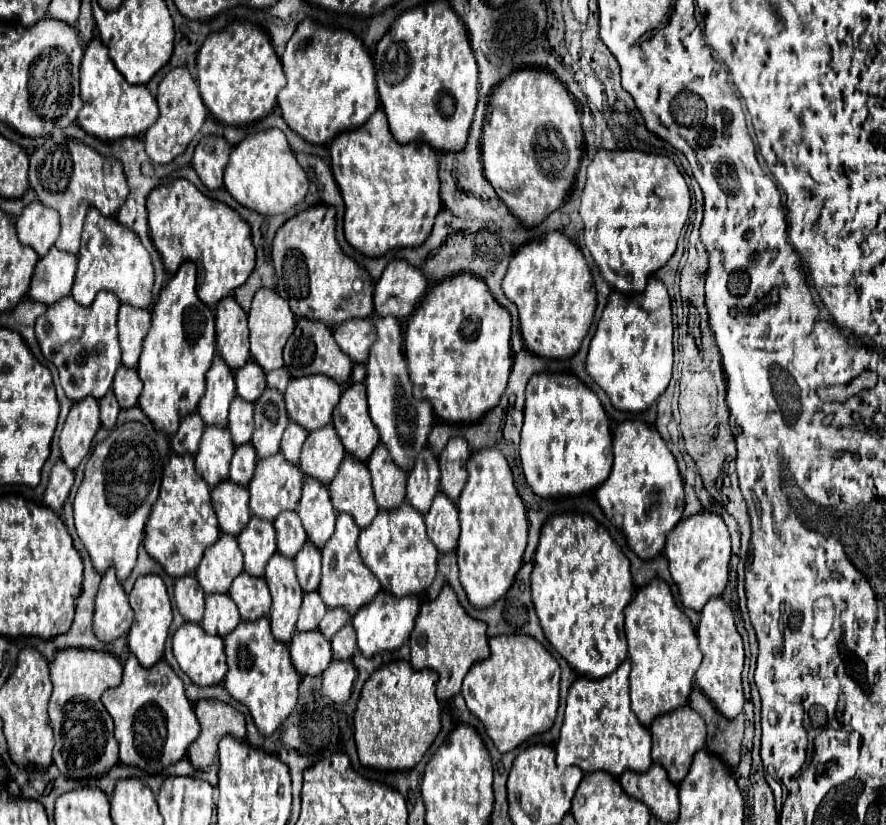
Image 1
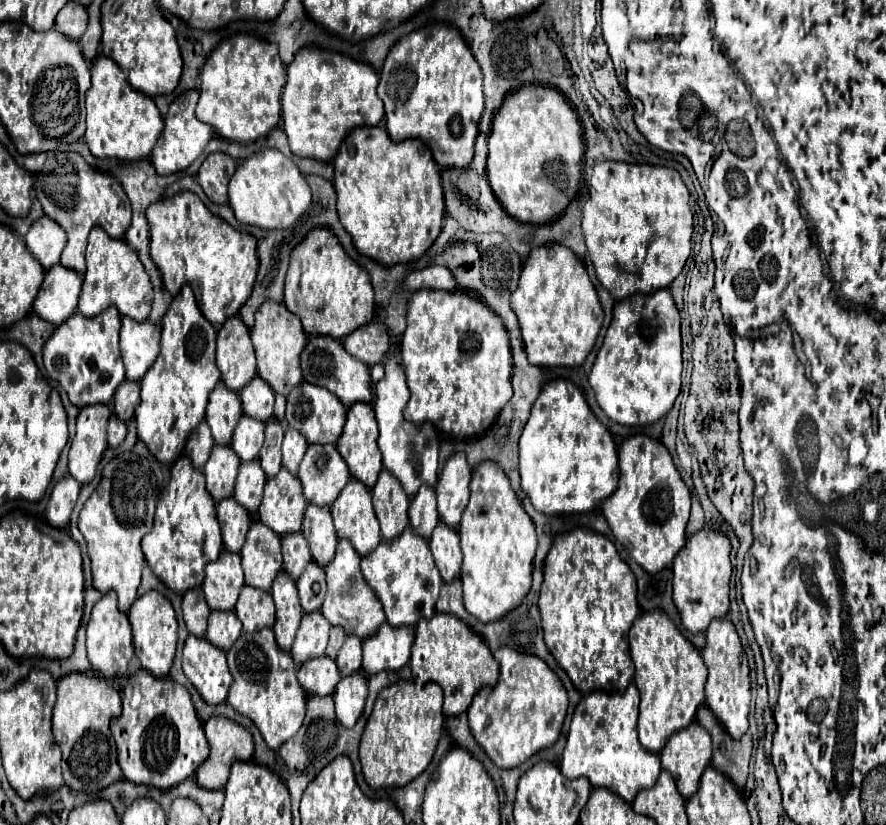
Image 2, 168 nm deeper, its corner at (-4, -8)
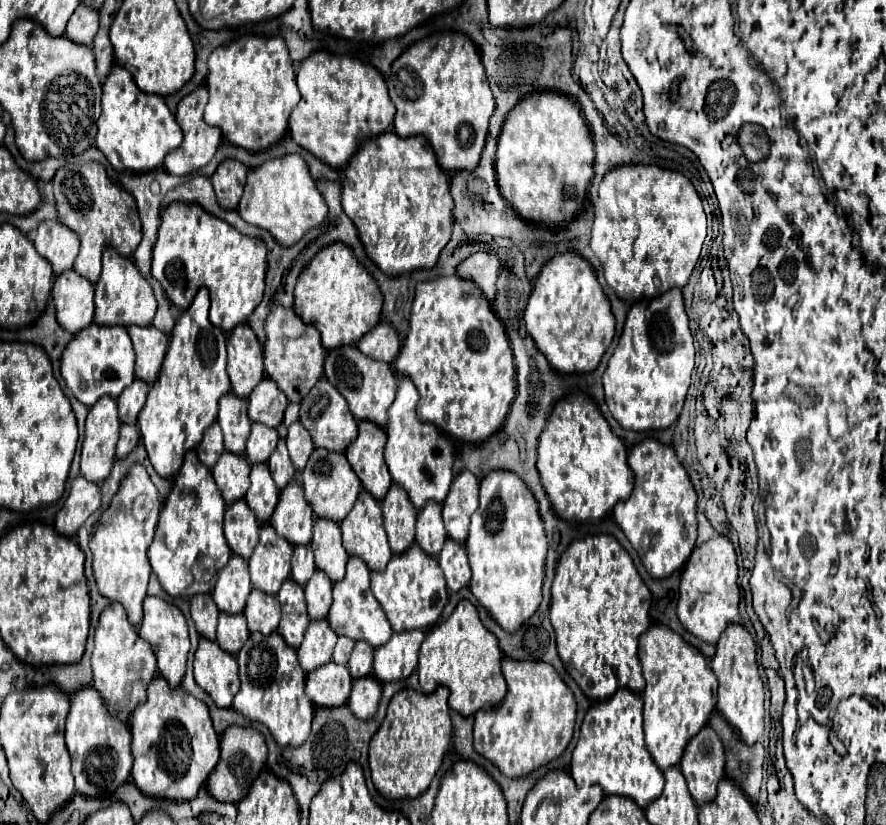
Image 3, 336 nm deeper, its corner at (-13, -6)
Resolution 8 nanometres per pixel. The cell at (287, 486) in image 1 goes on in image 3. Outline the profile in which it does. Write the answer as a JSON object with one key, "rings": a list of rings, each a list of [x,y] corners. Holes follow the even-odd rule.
{"rings":[[[292,481],[284,491],[280,491],[280,499],[270,525],[288,543],[306,545],[312,539],[312,523],[312,509],[306,505],[300,483]]]}

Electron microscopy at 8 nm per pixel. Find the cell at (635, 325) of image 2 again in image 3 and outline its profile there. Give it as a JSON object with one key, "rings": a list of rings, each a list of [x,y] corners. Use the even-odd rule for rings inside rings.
{"rings":[[[674,287],[652,299],[652,315],[648,315],[648,301],[634,303],[628,311],[620,343],[602,377],[606,405],[612,417],[622,429],[632,431],[658,431],[670,427],[682,411],[692,369],[694,339],[688,327],[682,291]]]}

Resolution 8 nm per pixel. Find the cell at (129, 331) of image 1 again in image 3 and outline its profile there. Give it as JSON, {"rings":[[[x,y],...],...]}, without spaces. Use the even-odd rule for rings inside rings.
{"rings":[[[130,325],[128,335],[136,353],[136,379],[152,385],[162,369],[162,361],[168,349],[168,337],[154,327],[138,325]]]}

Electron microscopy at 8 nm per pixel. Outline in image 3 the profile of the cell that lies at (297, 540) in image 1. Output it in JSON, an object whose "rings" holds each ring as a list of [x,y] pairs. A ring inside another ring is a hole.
{"rings":[[[300,545],[294,547],[294,555],[292,555],[292,579],[300,585],[306,585],[312,577],[312,573],[316,571],[314,565],[314,553],[310,549],[310,545]]]}

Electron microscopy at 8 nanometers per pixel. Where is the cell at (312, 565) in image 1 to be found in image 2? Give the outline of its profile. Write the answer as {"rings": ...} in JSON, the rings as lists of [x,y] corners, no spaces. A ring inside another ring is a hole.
{"rings":[[[311,561],[297,579],[297,589],[303,611],[305,613],[319,611],[325,597],[325,569]]]}

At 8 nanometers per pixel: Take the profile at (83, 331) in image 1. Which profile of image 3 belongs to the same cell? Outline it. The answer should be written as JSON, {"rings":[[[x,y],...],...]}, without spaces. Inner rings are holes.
{"rings":[[[92,323],[90,327],[76,333],[68,343],[62,353],[60,371],[66,385],[80,403],[92,407],[102,395],[116,399],[134,381],[134,349],[128,331],[120,325],[102,327]]]}

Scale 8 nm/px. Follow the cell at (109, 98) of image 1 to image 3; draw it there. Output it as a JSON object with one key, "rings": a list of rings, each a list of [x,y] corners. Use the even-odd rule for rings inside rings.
{"rings":[[[116,65],[112,69],[112,73],[108,75],[108,79],[104,81],[104,87],[102,87],[102,115],[98,117],[98,135],[96,135],[96,145],[106,155],[106,159],[110,161],[110,165],[116,171],[128,169],[132,173],[148,173],[152,169],[162,167],[164,157],[172,149],[178,149],[180,143],[182,143],[182,131],[180,131],[174,115],[166,107],[164,99],[160,95],[142,93],[138,89],[134,77],[124,67]]]}

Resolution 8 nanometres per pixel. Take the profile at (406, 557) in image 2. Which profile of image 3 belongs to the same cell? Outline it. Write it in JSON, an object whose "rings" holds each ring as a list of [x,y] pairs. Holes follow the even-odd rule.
{"rings":[[[416,543],[406,553],[394,555],[384,571],[372,573],[372,593],[386,611],[386,617],[394,631],[432,629],[432,625],[438,623],[448,601],[448,589],[438,561],[430,555],[424,555]]]}

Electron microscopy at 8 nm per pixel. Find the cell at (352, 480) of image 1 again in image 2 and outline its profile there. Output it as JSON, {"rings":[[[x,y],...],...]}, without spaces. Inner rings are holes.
{"rings":[[[351,479],[331,505],[333,523],[339,537],[353,543],[359,555],[369,555],[381,543],[379,521],[373,511],[371,491],[357,479]]]}

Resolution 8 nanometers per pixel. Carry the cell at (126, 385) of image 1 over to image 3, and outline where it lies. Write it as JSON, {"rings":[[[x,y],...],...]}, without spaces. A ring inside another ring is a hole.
{"rings":[[[138,379],[128,389],[124,389],[124,393],[120,393],[118,417],[122,423],[136,425],[138,413],[142,411],[144,403],[146,403],[146,395],[148,395],[148,385],[144,381],[138,381]]]}

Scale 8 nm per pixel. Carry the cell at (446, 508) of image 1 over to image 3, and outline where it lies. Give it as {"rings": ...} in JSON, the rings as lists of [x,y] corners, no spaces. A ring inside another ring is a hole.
{"rings":[[[452,539],[446,541],[438,563],[444,571],[446,577],[446,587],[448,591],[460,591],[462,587],[468,585],[470,581],[470,565],[468,565],[468,555],[464,545],[456,545]]]}

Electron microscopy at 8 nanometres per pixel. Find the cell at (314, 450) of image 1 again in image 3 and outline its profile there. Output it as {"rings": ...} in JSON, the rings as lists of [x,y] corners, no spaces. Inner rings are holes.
{"rings":[[[314,449],[304,471],[300,473],[302,491],[306,497],[306,503],[312,507],[314,517],[318,519],[330,519],[334,523],[340,523],[344,515],[348,515],[356,503],[358,493],[362,491],[360,479],[356,477],[354,469],[350,467],[344,453],[332,453],[328,449]]]}

